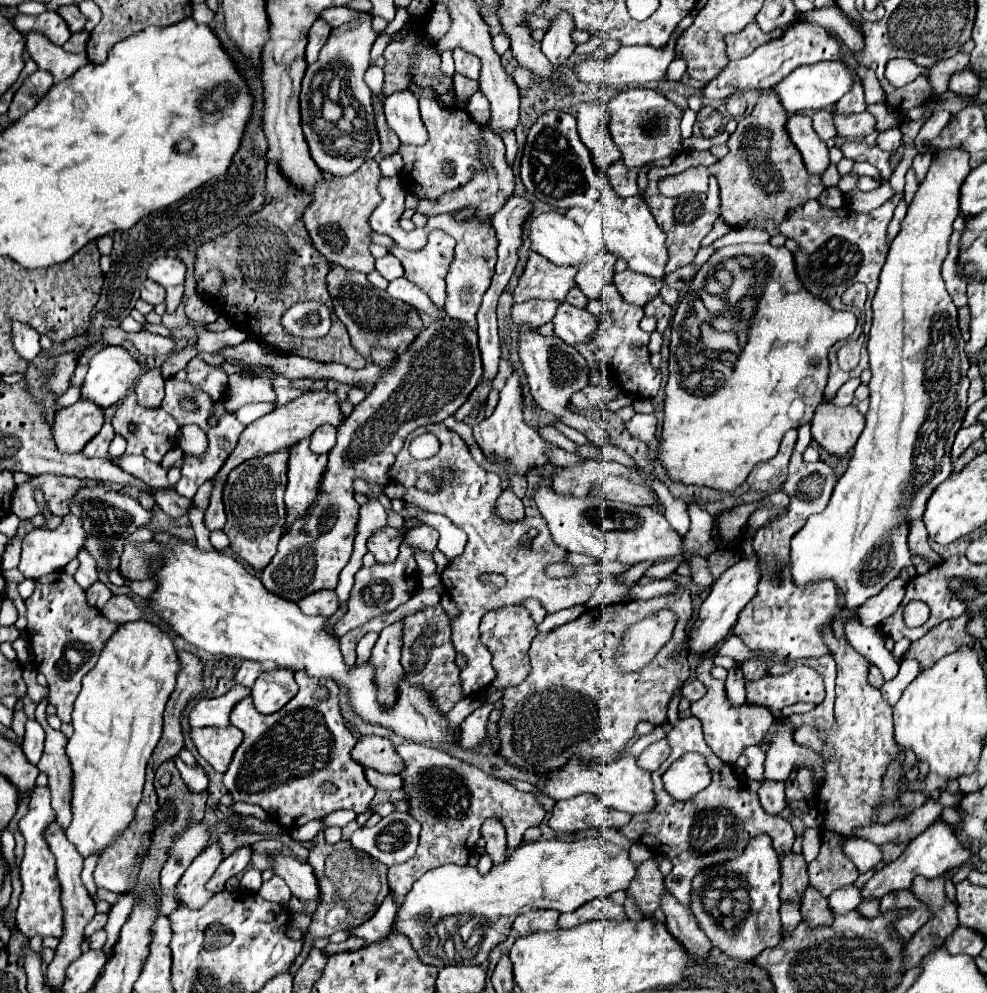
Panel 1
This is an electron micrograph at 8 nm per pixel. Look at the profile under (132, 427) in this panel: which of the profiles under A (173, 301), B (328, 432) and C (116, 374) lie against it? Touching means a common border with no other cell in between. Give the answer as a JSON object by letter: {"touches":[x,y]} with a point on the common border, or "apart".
{"A":"apart","B":"apart","C":{"touches":[125,395]}}

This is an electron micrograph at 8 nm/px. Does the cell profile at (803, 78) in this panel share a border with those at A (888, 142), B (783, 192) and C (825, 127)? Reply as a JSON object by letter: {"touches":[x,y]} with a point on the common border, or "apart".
{"A":"apart","B":{"touches":[780,101]},"C":{"touches":[824,108]}}

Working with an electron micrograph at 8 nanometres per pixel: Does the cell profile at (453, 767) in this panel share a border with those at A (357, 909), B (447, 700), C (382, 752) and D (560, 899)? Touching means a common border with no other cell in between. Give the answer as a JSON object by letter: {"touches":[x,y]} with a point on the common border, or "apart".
{"A":{"touches":[387,880]},"B":"apart","C":{"touches":[402,760]},"D":{"touches":[425,873]}}

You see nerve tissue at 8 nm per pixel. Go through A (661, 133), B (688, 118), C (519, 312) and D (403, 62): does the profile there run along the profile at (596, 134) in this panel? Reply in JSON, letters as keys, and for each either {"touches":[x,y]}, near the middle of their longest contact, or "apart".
{"A":{"touches":[610,130]},"B":"apart","C":"apart","D":"apart"}

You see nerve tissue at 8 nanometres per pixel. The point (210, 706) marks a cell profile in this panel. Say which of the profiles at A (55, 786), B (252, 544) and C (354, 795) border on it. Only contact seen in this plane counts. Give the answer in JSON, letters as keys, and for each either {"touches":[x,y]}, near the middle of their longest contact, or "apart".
{"A":"apart","B":"apart","C":{"touches":[233,705]}}

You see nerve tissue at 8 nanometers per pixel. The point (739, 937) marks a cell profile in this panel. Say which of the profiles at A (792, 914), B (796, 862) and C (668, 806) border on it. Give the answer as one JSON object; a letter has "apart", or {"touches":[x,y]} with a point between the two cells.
{"A":{"touches":[780,918]},"B":{"touches":[779,881]},"C":{"touches":[731,859]}}

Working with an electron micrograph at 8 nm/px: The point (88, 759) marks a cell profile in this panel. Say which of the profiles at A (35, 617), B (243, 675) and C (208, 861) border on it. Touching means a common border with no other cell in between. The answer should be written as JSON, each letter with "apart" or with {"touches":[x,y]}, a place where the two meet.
{"A":{"touches":[89,671]},"B":"apart","C":"apart"}

